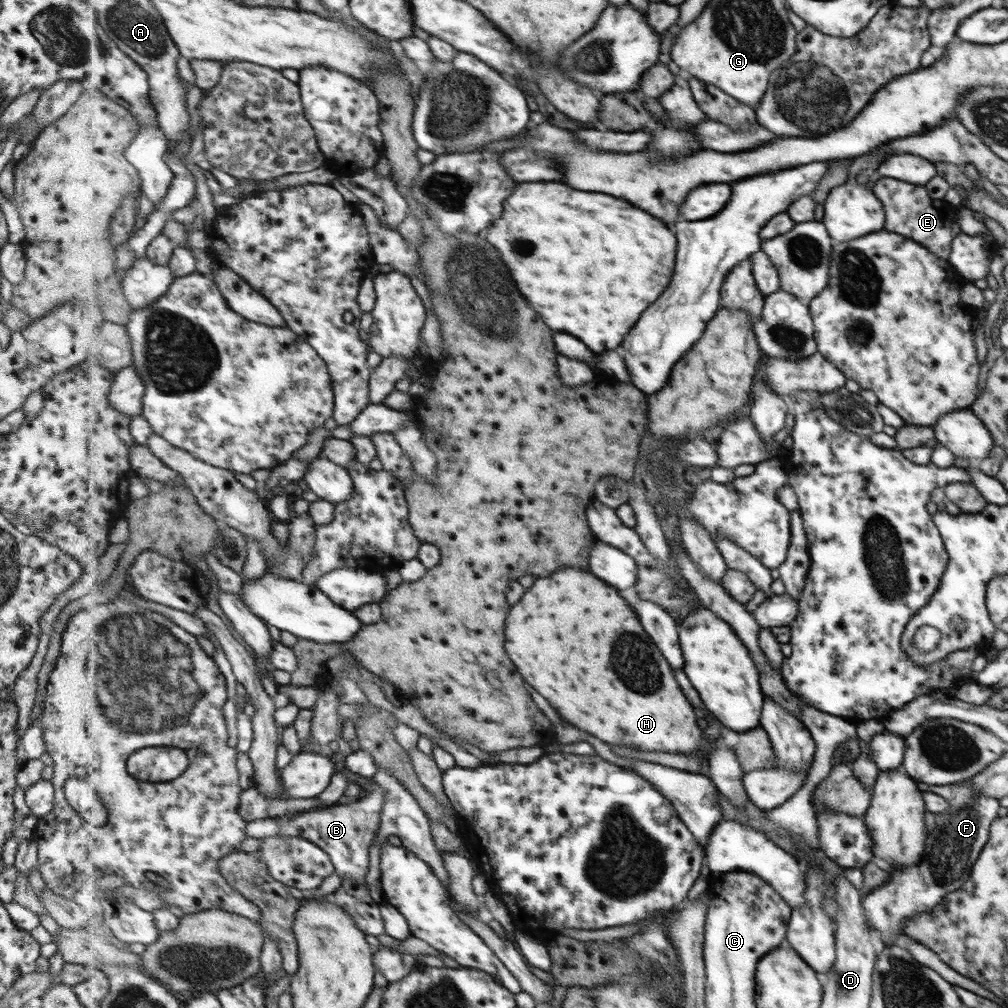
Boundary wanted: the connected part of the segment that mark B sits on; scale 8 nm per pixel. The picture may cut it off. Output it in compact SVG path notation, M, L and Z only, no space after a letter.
M375 781L370 786L369 794L355 803L336 804L312 812L294 813L288 821L279 821L276 818L252 820L248 823L248 836L261 839L268 836L277 837L277 834L282 833L289 837L307 838L317 846L318 850L323 849L330 854L330 859L336 868L335 872L343 880L352 878L356 881L364 881L363 878L369 870L369 848L381 826L383 807L387 801L383 789Z

